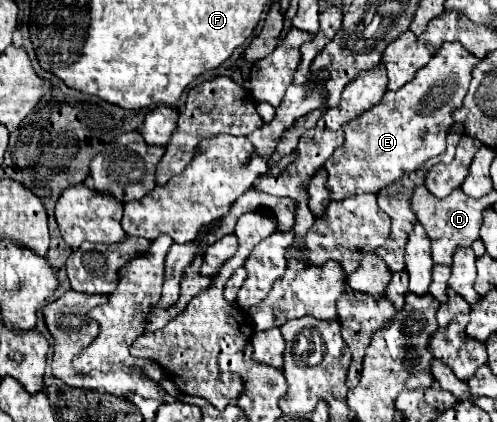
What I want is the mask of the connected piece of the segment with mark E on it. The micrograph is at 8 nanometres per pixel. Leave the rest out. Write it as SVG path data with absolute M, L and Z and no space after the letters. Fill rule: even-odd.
M460 42L444 44L432 60L416 72L416 76L404 84L400 90L384 92L382 100L372 106L370 110L362 112L358 118L344 124L344 144L334 150L334 154L326 160L328 170L328 188L332 190L332 200L342 200L346 194L360 194L360 192L380 192L400 176L418 170L428 158L434 158L444 152L446 148L446 132L452 126L452 112L462 106L462 100L468 92L472 70L480 60L474 58L470 52L462 48Z

